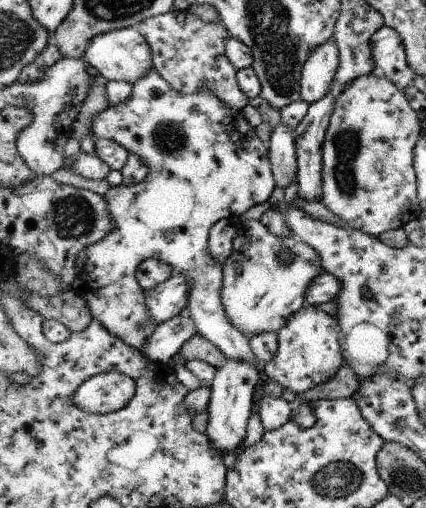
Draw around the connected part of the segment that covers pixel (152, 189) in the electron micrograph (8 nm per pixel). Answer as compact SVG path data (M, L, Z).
M156 67L148 72L148 76L136 82L130 100L118 103L94 118L94 132L99 138L120 142L131 154L140 154L152 172L140 184L116 185L104 195L114 218L114 230L104 240L82 250L77 262L78 278L72 291L85 300L93 320L102 322L114 336L146 354L148 342L160 324L150 316L147 293L137 274L145 260L152 257L162 259L172 264L175 272L188 278L192 286L189 312L200 335L209 338L227 358L256 364L260 360L254 356L249 337L242 334L237 326L232 326L226 316L225 306L222 306L223 264L216 262L210 252L210 236L217 221L236 221L252 206L262 204L272 196L277 183L269 159L268 145L258 138L255 127L246 122L241 110L232 110L218 96L214 96L214 92L208 90L198 94L176 90Z

